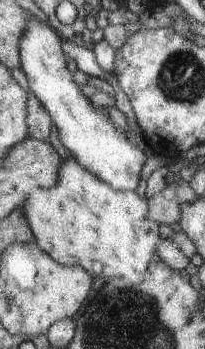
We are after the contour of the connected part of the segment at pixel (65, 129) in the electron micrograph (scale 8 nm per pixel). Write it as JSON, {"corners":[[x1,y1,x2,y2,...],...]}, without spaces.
{"corners":[[35,17,26,20,25,31,22,32,20,42,18,42,19,68,26,76,26,87,30,88,38,101,43,104,43,108,48,112,58,131,58,143,68,149,72,158,116,191,132,191,138,183,140,167,146,161,144,153,130,145,130,141,124,137,126,133,120,133,120,129,112,127,112,122,104,108,94,109,88,103,88,98,80,93,78,86,72,81,71,71,66,68,66,63,64,63,65,55,60,47,61,40,60,35,46,23]]}

